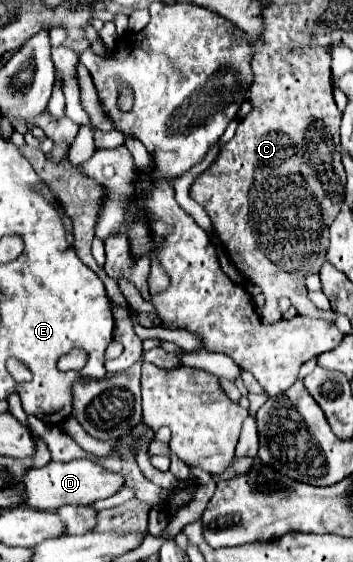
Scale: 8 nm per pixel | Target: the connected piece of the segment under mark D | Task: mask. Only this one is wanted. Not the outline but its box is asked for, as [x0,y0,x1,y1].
[24,458,124,510]

